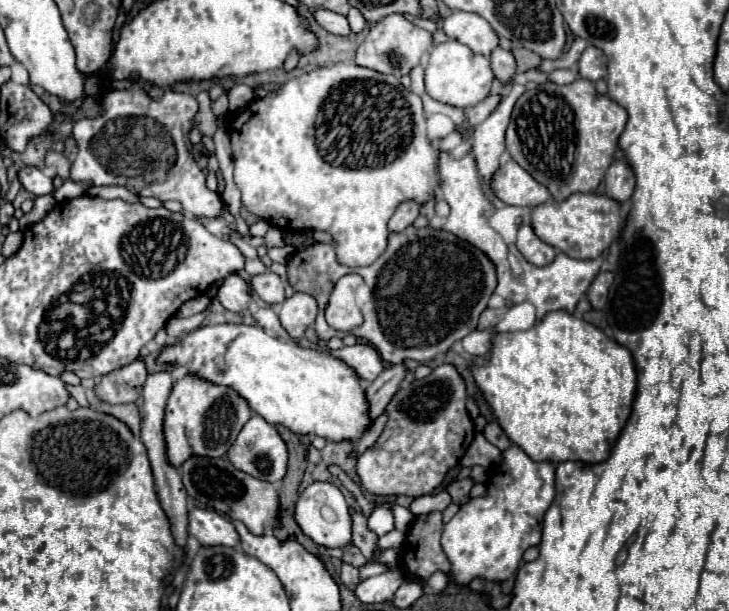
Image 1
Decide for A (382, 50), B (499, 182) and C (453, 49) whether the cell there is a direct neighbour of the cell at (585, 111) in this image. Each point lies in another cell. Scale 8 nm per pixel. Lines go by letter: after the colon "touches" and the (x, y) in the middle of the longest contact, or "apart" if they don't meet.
A: apart
B: touches (533, 177)
C: apart

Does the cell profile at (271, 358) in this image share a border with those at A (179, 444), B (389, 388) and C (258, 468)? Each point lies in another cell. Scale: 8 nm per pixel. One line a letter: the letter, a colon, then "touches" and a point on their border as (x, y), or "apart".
A: touches (224, 385)
B: touches (365, 389)
C: touches (264, 418)

